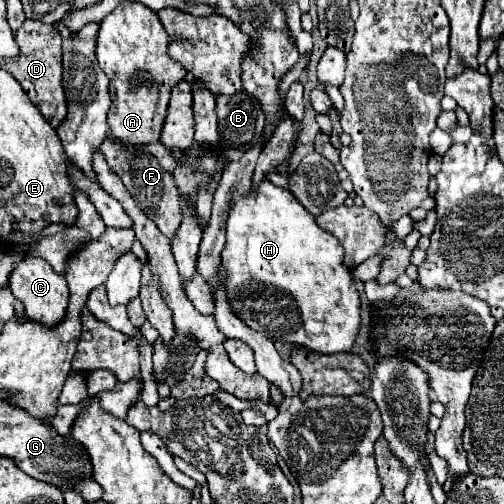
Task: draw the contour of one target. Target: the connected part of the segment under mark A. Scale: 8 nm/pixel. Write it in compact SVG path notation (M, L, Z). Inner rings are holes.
M122 3L108 13L98 29L96 57L110 79L110 139L122 147L150 145L160 141L160 129L168 111L170 89L186 77L186 69L166 55L170 37L154 11L142 3Z

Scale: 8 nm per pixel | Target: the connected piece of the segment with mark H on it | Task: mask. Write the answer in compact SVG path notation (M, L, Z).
M264 181L258 195L244 195L234 199L234 207L226 219L226 247L222 263L230 277L226 291L230 305L242 321L264 333L272 341L294 343L314 353L334 355L350 351L360 331L360 295L352 281L350 269L344 265L344 249L332 233L318 227L314 217L296 201L296 197L282 187Z

